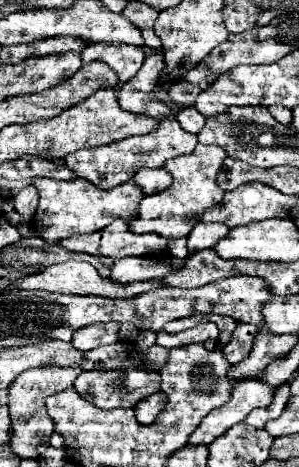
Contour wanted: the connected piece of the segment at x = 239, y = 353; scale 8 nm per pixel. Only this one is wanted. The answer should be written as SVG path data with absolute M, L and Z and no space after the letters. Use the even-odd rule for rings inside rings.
M237 324L235 332L231 334L229 344L225 346L225 358L231 364L245 360L247 354L251 352L251 344L253 344L253 338L257 332L259 332L259 328L253 324Z

